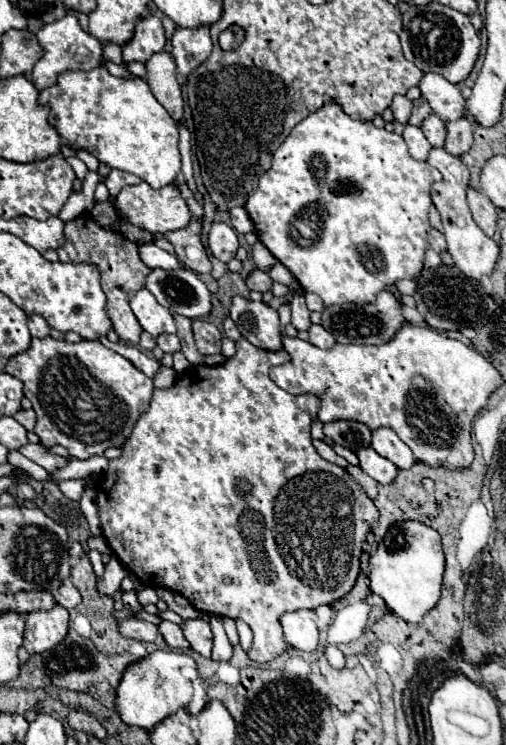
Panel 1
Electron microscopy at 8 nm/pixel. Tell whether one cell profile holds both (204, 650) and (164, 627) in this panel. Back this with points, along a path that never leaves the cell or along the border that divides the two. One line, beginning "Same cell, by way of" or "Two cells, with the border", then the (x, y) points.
Two cells, with the border (179, 624), (180, 628), (182, 629), (182, 634), (185, 636), (185, 639), (189, 642), (189, 648)

